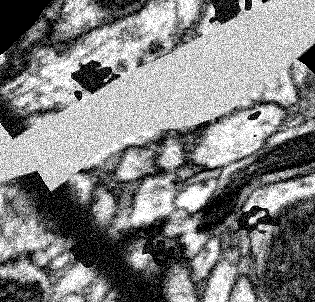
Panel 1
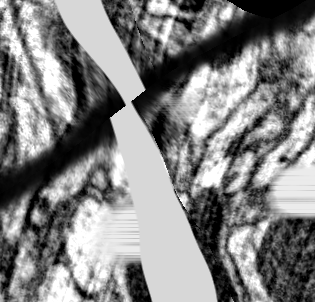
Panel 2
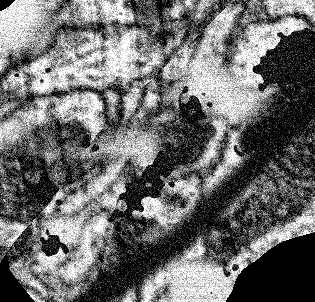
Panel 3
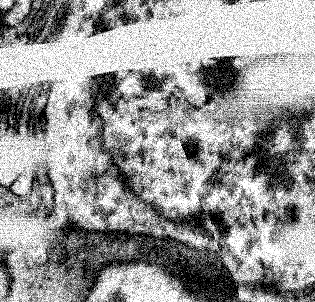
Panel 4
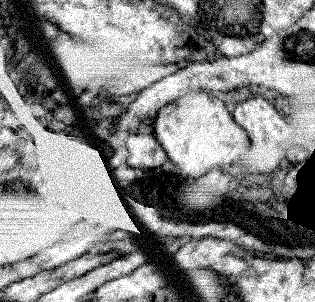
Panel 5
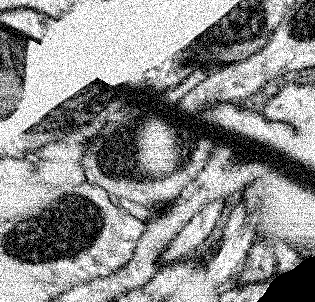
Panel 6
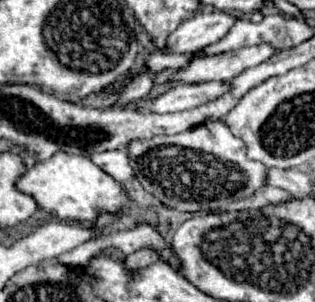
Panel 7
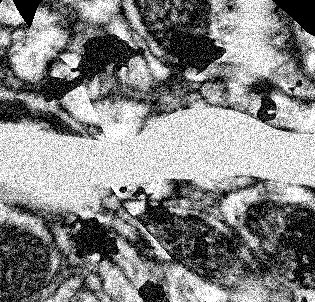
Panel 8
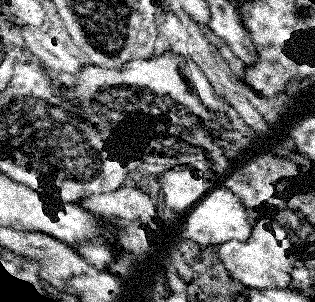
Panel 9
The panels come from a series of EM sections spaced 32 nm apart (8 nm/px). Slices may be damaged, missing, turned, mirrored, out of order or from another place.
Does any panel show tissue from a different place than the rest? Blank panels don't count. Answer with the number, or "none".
4

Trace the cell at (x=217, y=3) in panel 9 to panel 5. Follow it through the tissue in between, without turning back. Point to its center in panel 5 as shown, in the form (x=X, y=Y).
(x=147, y=280)

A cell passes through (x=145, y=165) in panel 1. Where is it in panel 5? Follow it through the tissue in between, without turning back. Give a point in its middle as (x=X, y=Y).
(x=132, y=81)

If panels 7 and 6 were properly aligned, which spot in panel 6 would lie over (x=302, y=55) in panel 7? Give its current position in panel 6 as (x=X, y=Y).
(x=78, y=298)

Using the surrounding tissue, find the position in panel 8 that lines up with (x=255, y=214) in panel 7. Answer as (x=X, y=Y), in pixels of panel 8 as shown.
(x=272, y=269)

